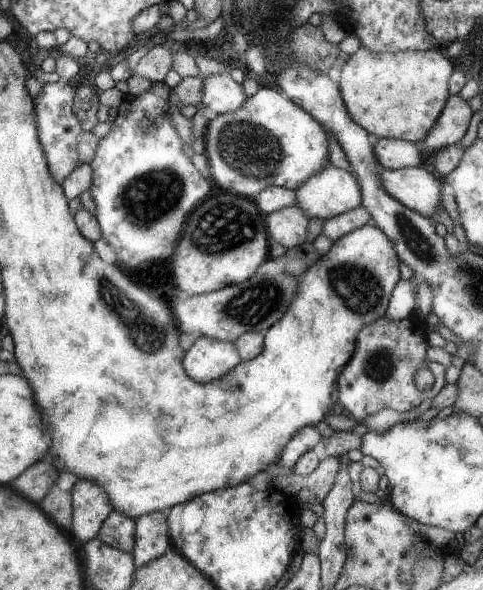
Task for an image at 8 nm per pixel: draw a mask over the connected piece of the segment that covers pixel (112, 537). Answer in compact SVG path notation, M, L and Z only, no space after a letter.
M111 512L97 537L101 542L131 553L134 549L134 541L137 539L137 523L134 518L122 512Z

